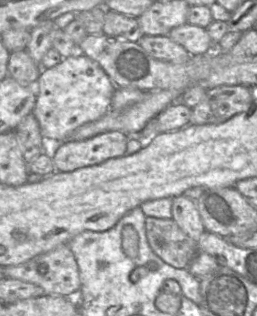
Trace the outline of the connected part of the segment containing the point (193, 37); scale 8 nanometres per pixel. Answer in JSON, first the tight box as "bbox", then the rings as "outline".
{"bbox":[168,23,217,57],"outline":[[[185,23],[173,28],[168,37],[183,46],[191,57],[217,51],[217,45],[213,43],[207,30],[200,26]]]}

